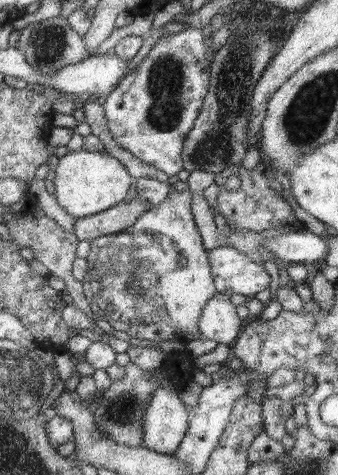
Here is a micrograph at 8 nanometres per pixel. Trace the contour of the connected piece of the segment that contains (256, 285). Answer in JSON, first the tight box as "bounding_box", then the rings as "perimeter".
{"bounding_box":[208,246,272,299],"perimeter":[[[223,246],[208,251],[208,254],[217,293],[241,294],[250,299],[269,288],[272,282],[265,268],[245,252]]]}

